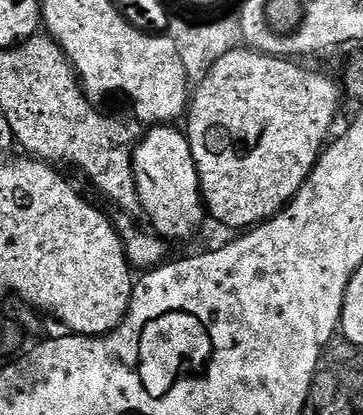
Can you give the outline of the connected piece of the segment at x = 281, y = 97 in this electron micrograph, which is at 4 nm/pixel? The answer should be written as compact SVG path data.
M236 48L225 52L223 58L211 66L207 78L196 85L187 109L187 135L206 213L212 219L214 216L222 220L229 228L248 230L277 215L312 174L337 120L343 88L327 73L304 68L301 65L304 63Z

